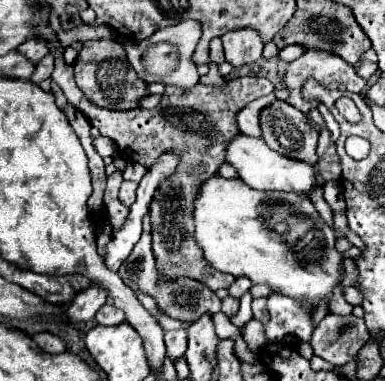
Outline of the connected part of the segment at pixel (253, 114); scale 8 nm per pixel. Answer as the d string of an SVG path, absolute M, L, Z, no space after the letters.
M274 92L270 93L268 96L260 97L254 102L250 102L244 112L240 112L236 116L238 120L238 128L242 134L246 136L254 136L254 138L260 138L262 136L262 130L260 130L260 112L270 105L275 99Z

